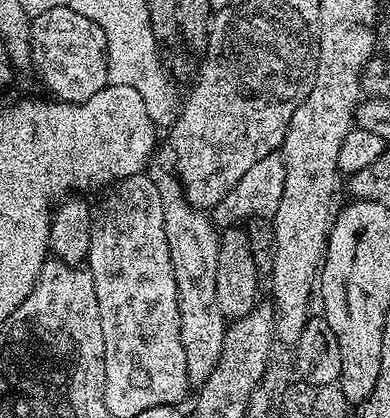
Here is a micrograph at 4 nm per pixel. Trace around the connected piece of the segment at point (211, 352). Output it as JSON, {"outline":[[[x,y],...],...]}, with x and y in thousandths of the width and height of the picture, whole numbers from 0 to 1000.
{"outline":[[[400,388],[379,400],[377,414],[408,450],[408,469],[418,488],[428,579],[444,608],[454,672],[454,725],[464,749],[464,821],[474,833],[487,916],[518,919],[536,907],[536,892],[569,864],[567,840],[582,828],[582,770],[569,761],[551,718],[562,550],[528,505],[508,502],[490,490],[462,423],[446,409],[444,416],[433,409],[431,392]]]}

